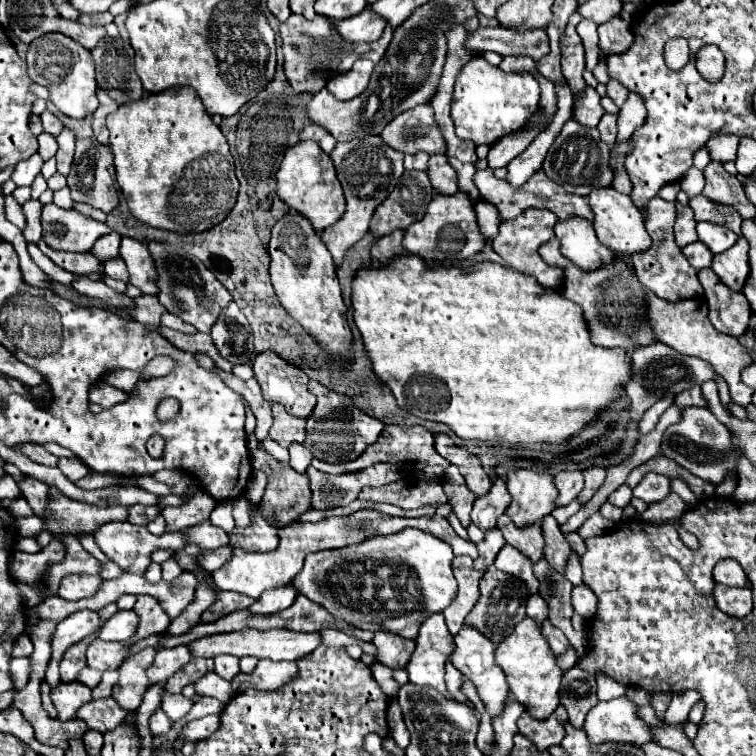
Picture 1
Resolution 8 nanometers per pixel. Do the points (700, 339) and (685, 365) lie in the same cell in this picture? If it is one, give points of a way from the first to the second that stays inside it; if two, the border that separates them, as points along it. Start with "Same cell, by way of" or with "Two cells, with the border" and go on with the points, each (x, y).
Two cells, with the border (660, 343), (671, 346), (671, 348), (674, 348), (681, 354), (700, 358), (708, 362), (715, 369), (715, 372), (722, 376), (728, 384), (732, 403)

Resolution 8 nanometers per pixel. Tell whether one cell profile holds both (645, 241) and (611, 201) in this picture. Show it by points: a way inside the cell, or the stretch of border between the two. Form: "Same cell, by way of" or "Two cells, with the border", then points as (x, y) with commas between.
Same cell, by way of (625, 227)

